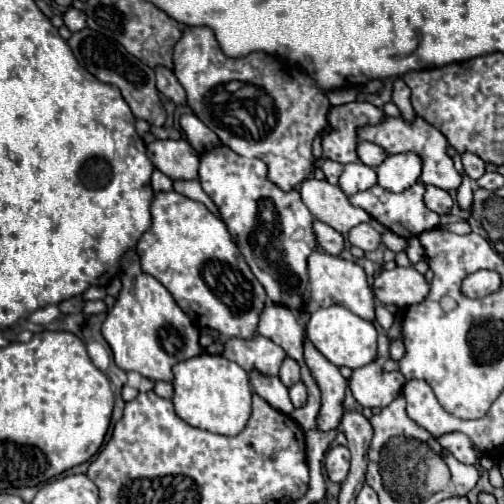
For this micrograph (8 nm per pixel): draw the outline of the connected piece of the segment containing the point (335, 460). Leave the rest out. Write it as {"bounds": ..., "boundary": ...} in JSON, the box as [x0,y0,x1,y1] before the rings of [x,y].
{"bounds":[326,445,350,483],"boundary":[[[332,445],[326,453],[326,471],[330,481],[342,483],[350,471],[350,451],[344,445]]]}

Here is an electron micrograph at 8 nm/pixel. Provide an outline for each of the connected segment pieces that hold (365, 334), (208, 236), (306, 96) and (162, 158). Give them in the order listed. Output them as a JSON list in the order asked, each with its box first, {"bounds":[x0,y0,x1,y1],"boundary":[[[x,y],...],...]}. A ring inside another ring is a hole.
[{"bounds":[306,305,376,369],"boundary":[[[342,305],[318,307],[316,311],[312,311],[312,317],[306,325],[306,333],[308,333],[310,341],[314,343],[314,347],[336,367],[346,365],[350,369],[358,369],[358,367],[368,365],[376,357],[376,329],[374,329],[374,325],[360,319],[358,315],[354,315],[350,309],[346,309]]]},{"bounds":[136,191,268,337],"boundary":[[[176,191],[156,193],[150,211],[152,227],[136,245],[142,271],[156,277],[198,327],[212,327],[222,337],[254,337],[268,297],[234,245],[224,221],[214,217],[206,205]]]},{"bounds":[174,27,330,193],"boundary":[[[186,27],[182,39],[174,47],[174,75],[186,89],[188,105],[192,107],[196,117],[238,155],[262,159],[268,165],[268,179],[278,185],[278,189],[288,193],[310,175],[314,167],[312,141],[326,125],[330,101],[326,93],[316,87],[314,79],[308,73],[298,67],[296,71],[292,71],[286,65],[272,65],[272,57],[268,57],[266,53],[250,53],[242,59],[230,59],[222,53],[210,27]],[[236,109],[246,109],[258,125],[258,131],[242,127],[242,123],[230,115],[230,111]]]},{"bounds":[146,139,198,181],"boundary":[[[186,139],[180,141],[152,141],[146,145],[148,157],[156,169],[172,181],[198,179],[198,153]]]}]

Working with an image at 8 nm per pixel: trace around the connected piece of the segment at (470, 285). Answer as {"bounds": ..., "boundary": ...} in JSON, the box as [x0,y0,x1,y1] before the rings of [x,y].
{"bounds":[462,271,502,297],"boundary":[[[476,271],[468,275],[462,283],[462,293],[466,297],[486,297],[496,293],[502,285],[502,279],[496,271]]]}

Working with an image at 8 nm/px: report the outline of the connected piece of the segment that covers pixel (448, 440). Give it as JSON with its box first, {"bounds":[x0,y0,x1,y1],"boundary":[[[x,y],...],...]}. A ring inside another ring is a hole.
{"bounds":[438,433,480,465],"boundary":[[[446,433],[438,437],[438,443],[442,445],[442,449],[450,451],[460,463],[478,465],[480,455],[472,449],[472,441],[464,433]]]}

